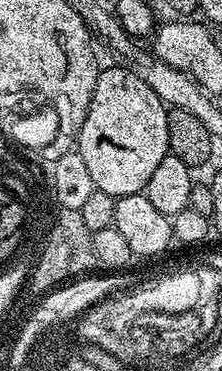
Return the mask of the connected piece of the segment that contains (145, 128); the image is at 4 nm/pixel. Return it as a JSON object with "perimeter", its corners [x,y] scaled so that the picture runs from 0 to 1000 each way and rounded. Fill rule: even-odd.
{"perimeter":[[[563,175],[446,186],[432,237],[414,248],[414,280],[342,375],[342,412],[378,431],[428,512],[486,518],[514,534],[644,520],[721,431],[739,431],[739,420],[766,412],[752,283]]]}

